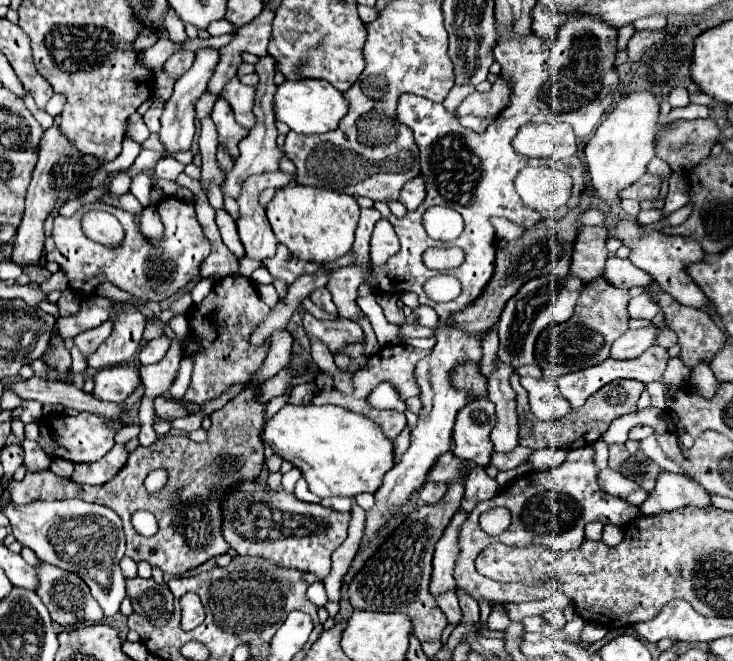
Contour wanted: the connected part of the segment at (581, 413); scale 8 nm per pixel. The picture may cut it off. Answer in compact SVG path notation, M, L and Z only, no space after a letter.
M511 374L509 384L517 392L517 418L519 418L519 424L533 424L531 426L531 438L529 436L519 438L519 444L527 446L531 450L547 448L547 446L571 450L571 448L581 448L581 446L589 446L589 444L597 442L601 438L601 434L609 428L611 420L615 420L615 418L619 418L623 414L635 412L637 400L639 400L641 392L645 390L645 384L639 384L637 380L615 380L615 382L607 384L605 388L601 388L599 392L595 392L581 408L569 410L569 414L565 418L559 418L557 422L541 422L541 420L535 420L535 416L529 412L527 392L525 392L525 388L519 388L521 384L519 384L517 374Z

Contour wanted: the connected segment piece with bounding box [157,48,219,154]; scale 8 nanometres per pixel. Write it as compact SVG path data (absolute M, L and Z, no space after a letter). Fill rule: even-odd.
M211 48L199 50L197 52L197 58L195 58L195 64L175 82L173 94L165 102L165 108L163 108L163 114L161 114L161 128L157 132L159 142L165 146L165 150L169 154L183 152L183 150L189 150L191 148L193 134L195 134L195 124L193 124L195 122L195 102L199 100L199 96L207 88L207 82L211 78L211 72L215 70L217 60L219 60L219 52L217 50L211 50Z

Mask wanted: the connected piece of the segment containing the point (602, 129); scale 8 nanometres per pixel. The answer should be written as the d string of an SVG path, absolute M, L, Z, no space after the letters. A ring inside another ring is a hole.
M639 90L619 98L585 146L585 162L595 196L601 200L613 200L617 198L619 190L631 186L645 174L647 162L655 156L657 124L659 102L651 90Z

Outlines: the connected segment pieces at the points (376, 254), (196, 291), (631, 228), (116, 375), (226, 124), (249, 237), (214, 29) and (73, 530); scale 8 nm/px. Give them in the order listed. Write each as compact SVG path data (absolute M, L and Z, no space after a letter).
M375 202L373 206L383 214L383 218L375 224L375 230L371 234L371 260L373 264L381 266L399 250L399 238L393 226L387 222L387 216L391 214L389 206L385 202Z
M200 278L191 291L191 297L194 305L199 304L211 291L213 282L211 278Z
M619 222L615 228L613 228L613 236L621 238L623 244L631 246L631 256L629 260L649 272L655 280L655 284L667 292L669 296L673 296L677 302L681 302L683 306L691 306L691 308L701 308L701 306L707 306L709 304L709 298L701 292L701 288L693 282L693 278L687 274L687 266L689 264L695 264L695 262L701 262L705 260L705 250L701 248L699 242L691 240L691 238L683 238L683 236L663 236L659 230L651 230L651 232L643 232L643 228L639 224L633 224L633 222Z
M111 366L95 374L93 394L107 402L125 402L141 384L141 372L135 366Z
M219 98L217 104L213 106L211 118L213 118L217 132L219 132L219 146L223 146L223 150L235 160L239 156L237 144L249 134L249 130L241 128L235 122L235 118L231 116L231 106L223 98Z
M281 170L249 176L247 184L243 184L243 192L237 200L239 204L239 220L237 230L241 236L241 242L245 246L245 256L253 260L267 260L267 256L275 254L277 238L271 230L271 224L265 216L265 210L259 206L259 194L265 188L281 188L287 186L293 180L291 174L285 174Z
M225 19L212 22L207 30L211 36L220 36L223 34L230 34L237 31L237 29Z
M55 500L25 506L7 504L3 512L11 520L15 540L21 546L31 548L41 562L81 576L105 618L113 618L119 612L119 604L125 598L125 578L119 568L119 560L125 556L125 534L119 516L111 508L83 500Z

